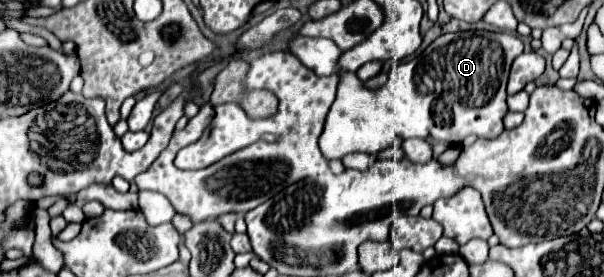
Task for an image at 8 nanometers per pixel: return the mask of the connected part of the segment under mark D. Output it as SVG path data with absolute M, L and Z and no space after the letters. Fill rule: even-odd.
M460 30L438 36L422 54L396 64L390 72L386 86L380 90L366 90L356 74L344 74L338 84L338 96L328 112L324 132L318 140L324 158L340 160L342 156L352 152L376 154L406 138L440 140L446 144L458 144L470 134L478 138L496 138L504 130L502 118L508 110L504 88L508 82L510 64L520 52L524 52L524 44L514 34L488 30Z

